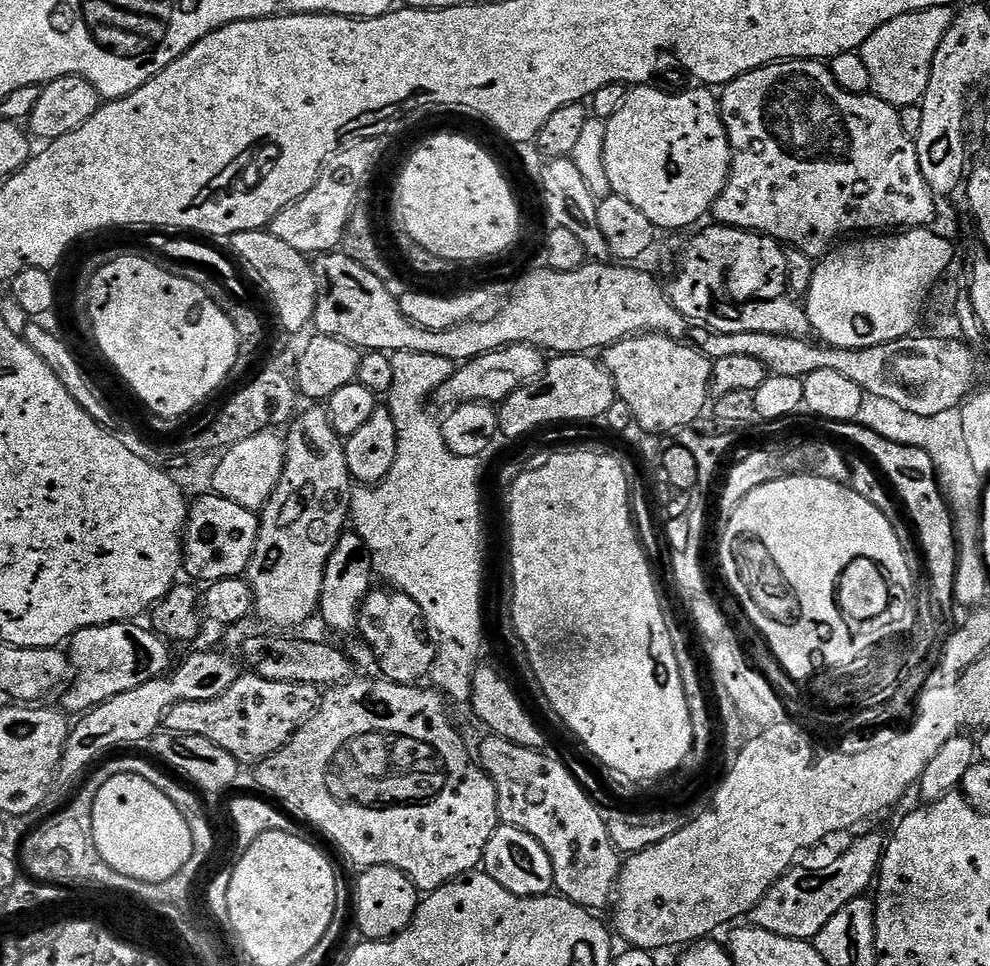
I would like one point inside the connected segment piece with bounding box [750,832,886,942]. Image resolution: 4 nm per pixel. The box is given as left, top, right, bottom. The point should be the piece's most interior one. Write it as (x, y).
(801, 902)

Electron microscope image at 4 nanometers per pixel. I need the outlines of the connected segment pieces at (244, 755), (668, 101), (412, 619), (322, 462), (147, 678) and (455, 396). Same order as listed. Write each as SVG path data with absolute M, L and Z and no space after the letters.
M242 674L222 694L206 702L175 704L164 716L163 727L178 734L194 734L222 746L241 765L255 766L270 758L320 709L322 692L314 684L279 684L255 674Z
M636 86L628 93L628 97L624 100L622 110L618 110L618 114L614 114L614 118L610 118L606 122L606 174L610 177L610 186L613 193L622 198L626 198L626 202L630 202L634 206L638 206L638 210L642 210L642 214L646 214L646 218L650 218L652 225L658 230L664 228L688 228L691 224L699 225L705 215L706 217L712 211L712 205L716 199L722 194L722 190L728 185L728 175L732 169L732 147L728 141L728 135L724 129L724 123L720 117L720 106L715 95L711 96L709 89L704 86L692 86L689 92L663 92L660 88L652 88L656 86Z
M381 588L382 590L371 591L359 613L358 632L365 642L377 653L377 661L381 675L396 684L417 683L422 676L427 677L431 673L433 662L436 660L437 648L432 635L428 630L421 607L404 592Z
M308 406L302 412L287 429L282 478L259 513L260 529L256 535L256 549L246 573L247 582L252 588L255 615L260 615L266 623L276 628L296 628L306 623L312 615L317 615L326 564L330 554L334 554L335 544L346 531L354 491L354 481L346 466L344 440L334 430L334 426L330 426L327 407Z
M140 622L79 628L70 641L70 647L71 671L74 675L67 685L68 693L62 705L63 711L68 714L90 712L110 698L134 690L134 686L157 680L169 671L173 663L172 652L168 649L171 648L169 641L151 627L143 628Z
M506 344L496 352L487 352L461 363L456 373L440 387L435 399L447 406L458 404L491 404L499 406L514 390L533 384L540 378L546 367L543 351L529 344Z

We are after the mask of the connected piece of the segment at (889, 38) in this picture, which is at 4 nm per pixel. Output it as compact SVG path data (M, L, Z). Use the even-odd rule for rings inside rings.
M931 8L921 12L902 14L902 18L894 18L886 22L886 26L874 30L874 34L870 34L870 38L866 38L866 42L858 49L862 62L866 62L866 70L870 74L872 92L887 104L893 104L897 110L911 104L919 104L926 90L926 82L930 82L930 66L934 62L934 54L942 38L950 30L953 19L952 8Z

